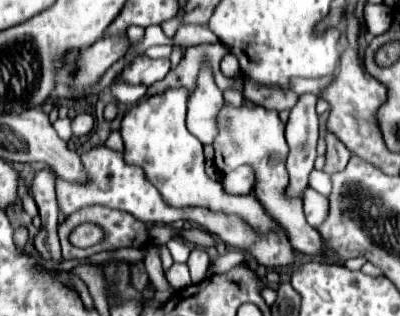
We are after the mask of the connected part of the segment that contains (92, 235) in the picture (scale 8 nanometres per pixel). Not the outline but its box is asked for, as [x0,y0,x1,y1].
[69,224,105,248]

